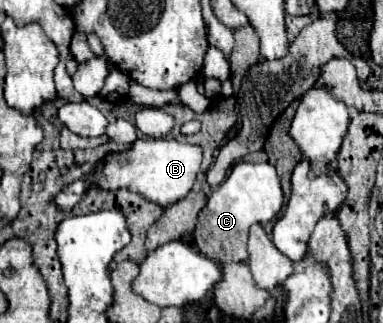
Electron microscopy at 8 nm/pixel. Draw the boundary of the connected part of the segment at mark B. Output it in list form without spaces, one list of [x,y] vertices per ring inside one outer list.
[[[136,139],[136,143],[122,153],[112,153],[104,159],[102,167],[80,181],[74,181],[64,191],[56,195],[56,205],[64,211],[70,211],[86,193],[86,187],[90,183],[98,183],[104,189],[130,189],[148,201],[158,203],[160,207],[168,207],[176,203],[178,199],[186,197],[196,181],[196,173],[200,171],[202,163],[202,147],[192,143],[182,143],[176,139]]]

